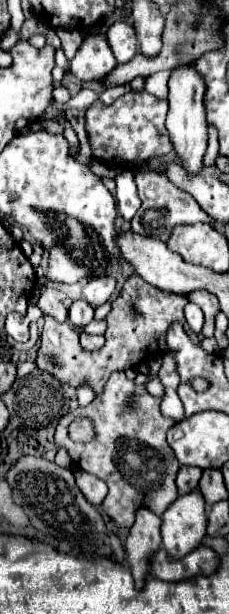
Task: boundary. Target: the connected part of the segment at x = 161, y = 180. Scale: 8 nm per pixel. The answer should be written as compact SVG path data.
M139 169L135 173L135 181L137 181L139 197L143 201L137 215L131 219L131 229L135 233L145 235L145 237L153 237L159 241L167 241L173 227L177 227L177 225L185 225L185 223L213 225L213 219L207 213L203 213L203 209L195 203L195 199L189 193L183 193L183 189L175 187L165 175L157 173L157 171L149 171L149 169Z

